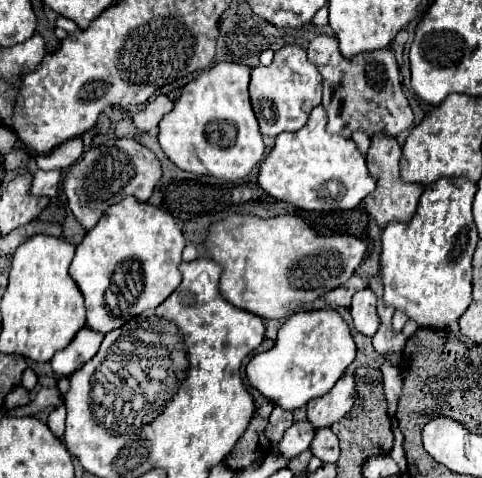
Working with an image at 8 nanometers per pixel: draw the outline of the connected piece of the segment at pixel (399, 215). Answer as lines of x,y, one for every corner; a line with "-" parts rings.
374,134
372,144
370,144
368,152
366,152
366,164
368,164
370,174
378,182
376,182
376,190
364,198
364,204
366,204
368,214
378,222
380,228
384,228
390,220
406,222
408,218
412,218
414,212
416,212
420,194
424,190
420,184
402,182
402,178
400,178
400,156
402,156
402,146
398,144
398,140
394,136

